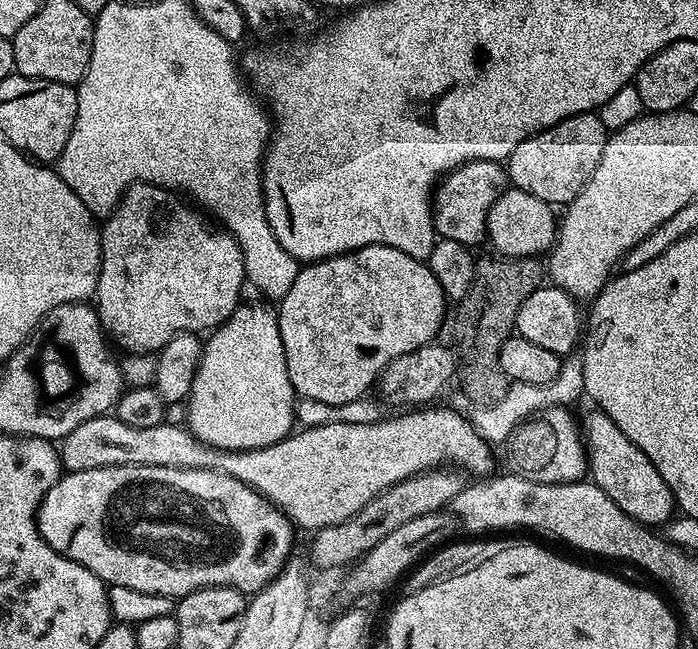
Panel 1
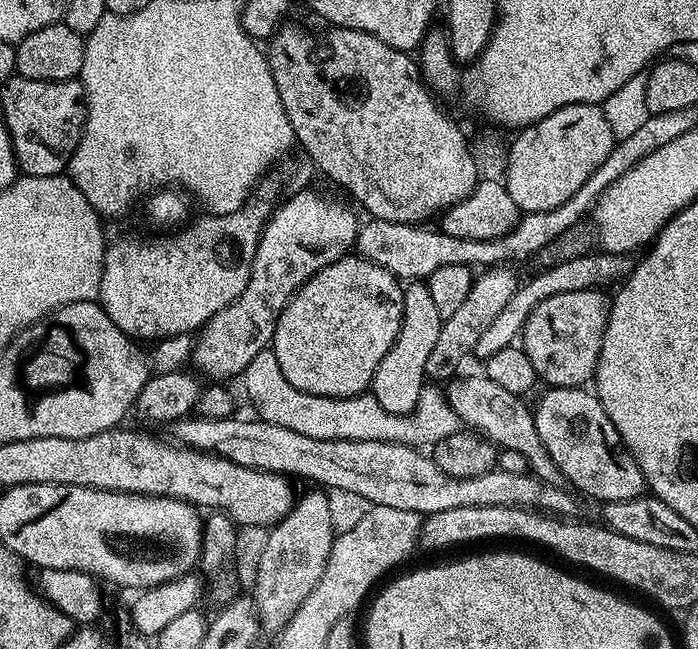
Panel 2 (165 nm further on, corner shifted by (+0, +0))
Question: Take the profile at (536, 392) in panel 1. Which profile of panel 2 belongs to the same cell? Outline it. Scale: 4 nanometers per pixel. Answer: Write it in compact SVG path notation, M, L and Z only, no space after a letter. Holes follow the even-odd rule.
M271 348L259 352L242 374L246 392L259 419L278 424L319 440L394 441L412 447L435 446L462 428L462 419L436 386L426 386L415 409L406 415L385 410L371 392L358 396L324 396L300 391L287 378L278 356Z

